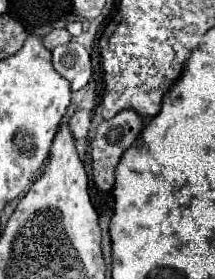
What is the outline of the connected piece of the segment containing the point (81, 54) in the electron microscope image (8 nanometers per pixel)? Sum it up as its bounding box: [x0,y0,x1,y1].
[52,41,92,91]

